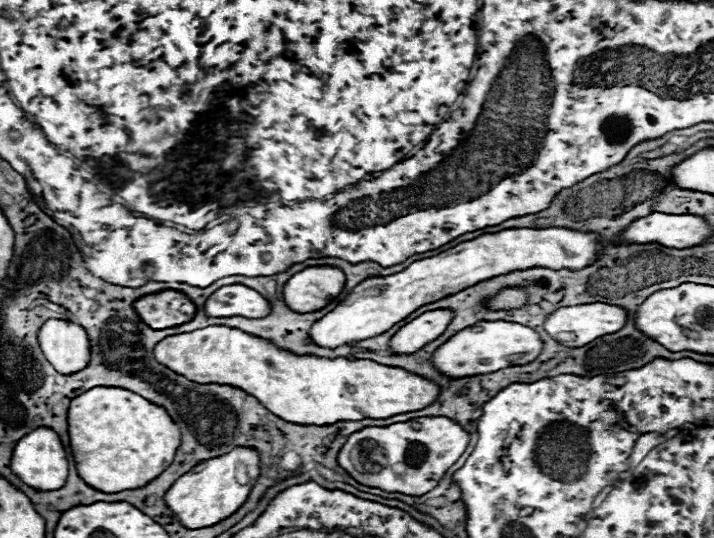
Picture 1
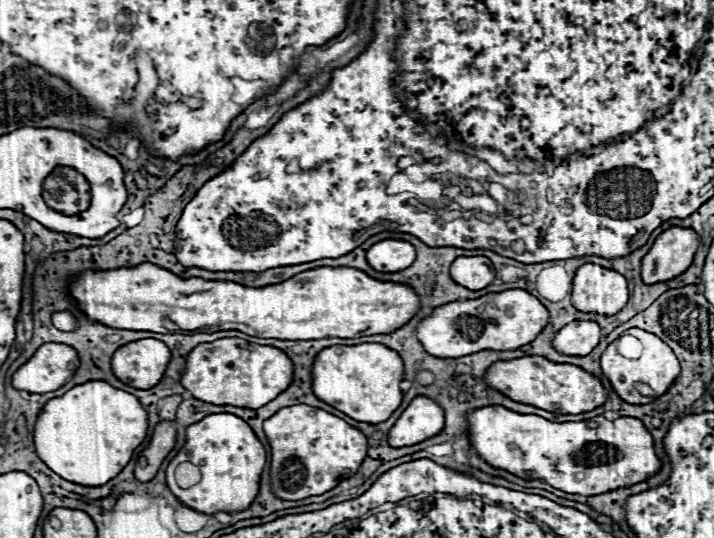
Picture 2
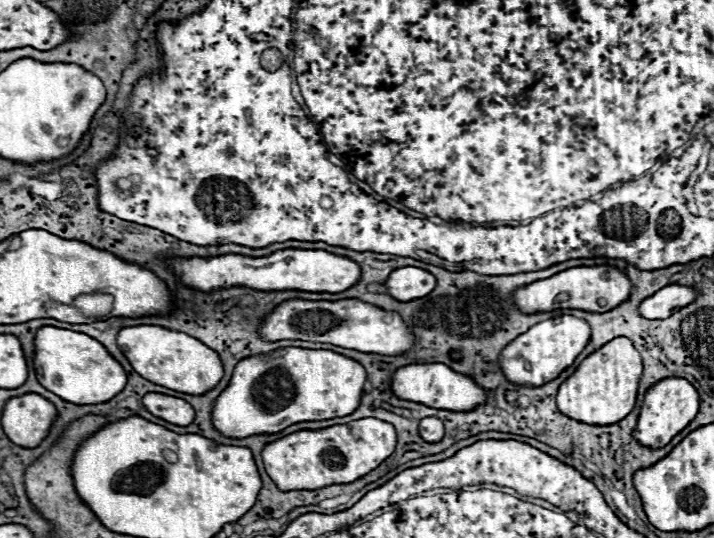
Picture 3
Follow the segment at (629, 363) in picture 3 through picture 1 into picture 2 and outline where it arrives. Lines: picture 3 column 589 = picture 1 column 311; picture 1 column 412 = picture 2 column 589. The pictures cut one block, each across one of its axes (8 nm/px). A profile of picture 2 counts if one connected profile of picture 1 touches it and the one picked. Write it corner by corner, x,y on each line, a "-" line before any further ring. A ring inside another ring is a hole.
522,356
494,362
484,374
484,382
504,396
554,414
582,414
606,402
606,390
598,378
574,364
558,364
544,356

